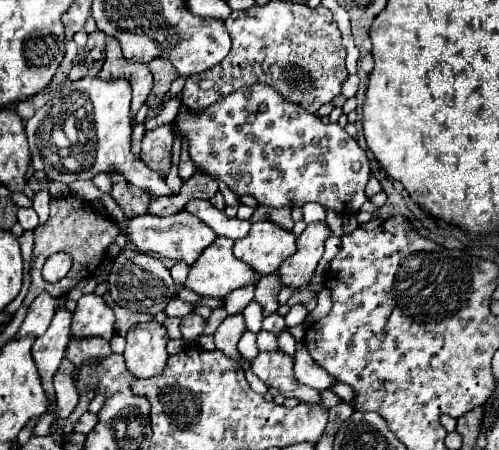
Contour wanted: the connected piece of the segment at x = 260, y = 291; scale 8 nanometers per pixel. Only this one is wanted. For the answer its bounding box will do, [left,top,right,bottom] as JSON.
[255,274,283,316]

